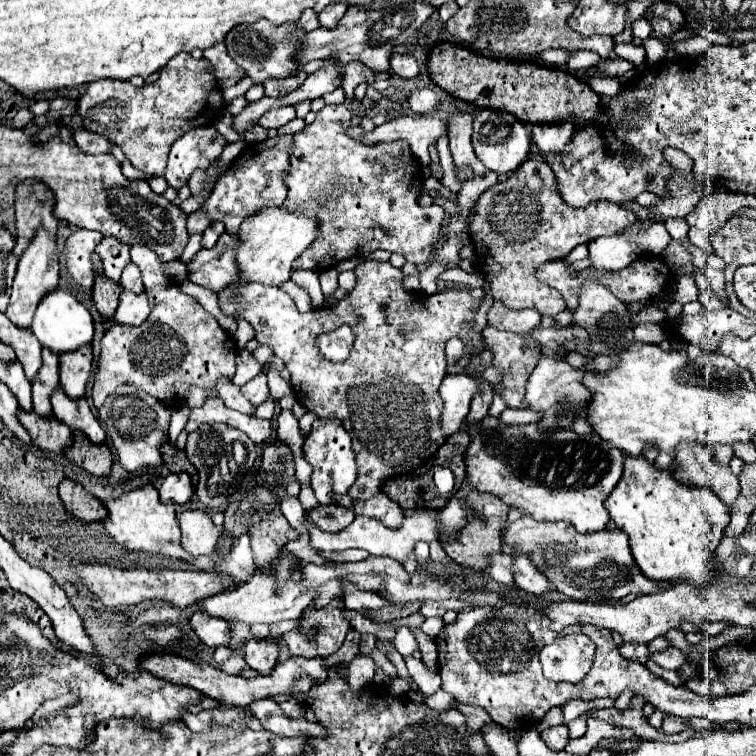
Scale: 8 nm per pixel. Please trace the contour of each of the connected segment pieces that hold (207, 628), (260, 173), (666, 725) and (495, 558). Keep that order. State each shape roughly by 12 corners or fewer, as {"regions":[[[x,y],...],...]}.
{"regions":[[[193,616],[193,630],[211,648],[231,646],[225,620]],[[291,134],[247,144],[205,204],[191,234],[241,222],[287,198]],[[669,716],[663,720],[665,734],[677,734],[685,730],[685,718]],[[493,554],[487,572],[499,584],[515,588],[511,554]]]}

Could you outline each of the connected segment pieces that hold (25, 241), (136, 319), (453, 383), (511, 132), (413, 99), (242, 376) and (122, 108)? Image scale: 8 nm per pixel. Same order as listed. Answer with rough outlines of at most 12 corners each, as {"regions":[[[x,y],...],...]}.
{"regions":[[[36,180],[15,188],[21,258],[37,230],[57,232],[54,196]],[[123,290],[113,316],[119,324],[139,326],[149,316],[145,294]],[[449,374],[441,388],[445,432],[455,434],[471,400],[477,376]],[[479,110],[473,150],[497,174],[517,170],[531,150],[529,124]],[[433,90],[411,92],[407,104],[413,114],[431,114],[439,106]],[[241,350],[237,356],[237,386],[249,382],[261,372],[251,352]],[[177,54],[153,84],[91,82],[85,130],[163,176],[171,144],[223,112],[207,60]]]}

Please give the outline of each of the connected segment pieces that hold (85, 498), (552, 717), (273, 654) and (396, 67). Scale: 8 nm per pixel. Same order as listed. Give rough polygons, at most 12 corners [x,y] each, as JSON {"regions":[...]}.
{"regions":[[[61,482],[65,510],[81,522],[103,522],[105,506],[83,486]],[[553,708],[545,720],[537,722],[537,730],[563,724],[563,712]],[[249,640],[245,662],[267,676],[277,664],[277,642]],[[393,54],[391,70],[403,78],[419,74],[417,60]]]}

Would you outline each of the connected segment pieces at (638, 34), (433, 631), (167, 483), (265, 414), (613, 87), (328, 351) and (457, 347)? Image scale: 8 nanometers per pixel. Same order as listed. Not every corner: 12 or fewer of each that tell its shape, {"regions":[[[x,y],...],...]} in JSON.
{"regions":[[[647,20],[633,24],[635,38],[649,38],[651,24]],[[442,617],[426,618],[421,631],[437,637],[444,626]],[[187,474],[165,476],[161,502],[187,504],[193,496]],[[270,395],[255,412],[257,418],[271,420],[276,401]],[[587,78],[587,84],[601,96],[617,96],[617,78]],[[343,324],[317,336],[319,352],[343,362],[355,342],[353,328]],[[459,338],[446,343],[445,352],[449,368],[463,354],[464,344]]]}

